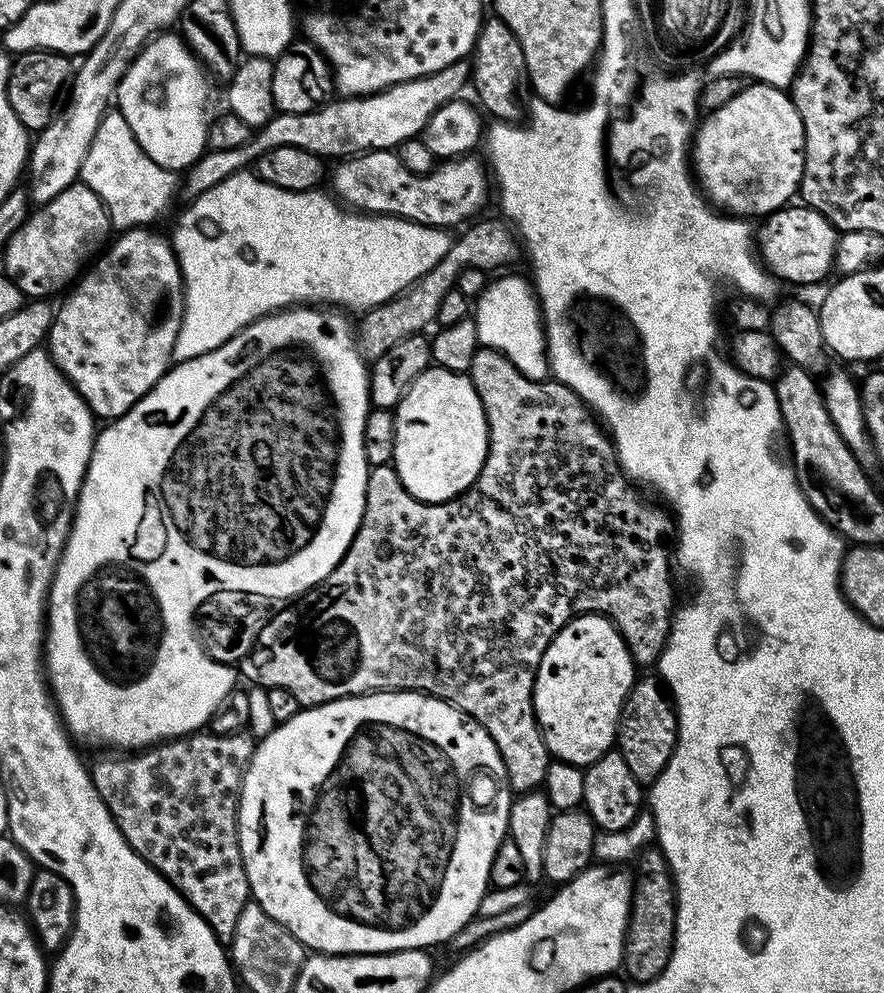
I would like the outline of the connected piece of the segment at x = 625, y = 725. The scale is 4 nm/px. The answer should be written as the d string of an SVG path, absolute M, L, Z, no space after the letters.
M641 675L636 680L621 708L620 720L617 722L615 747L626 758L626 766L634 778L642 786L650 786L666 770L666 762L676 749L676 731L679 722L676 721L676 705L672 699L668 685L659 675Z

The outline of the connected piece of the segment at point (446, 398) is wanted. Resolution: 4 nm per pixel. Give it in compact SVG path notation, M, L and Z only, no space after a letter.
M429 366L408 387L406 402L394 409L395 467L402 486L428 504L452 500L470 488L488 456L488 417L472 385L462 372Z

